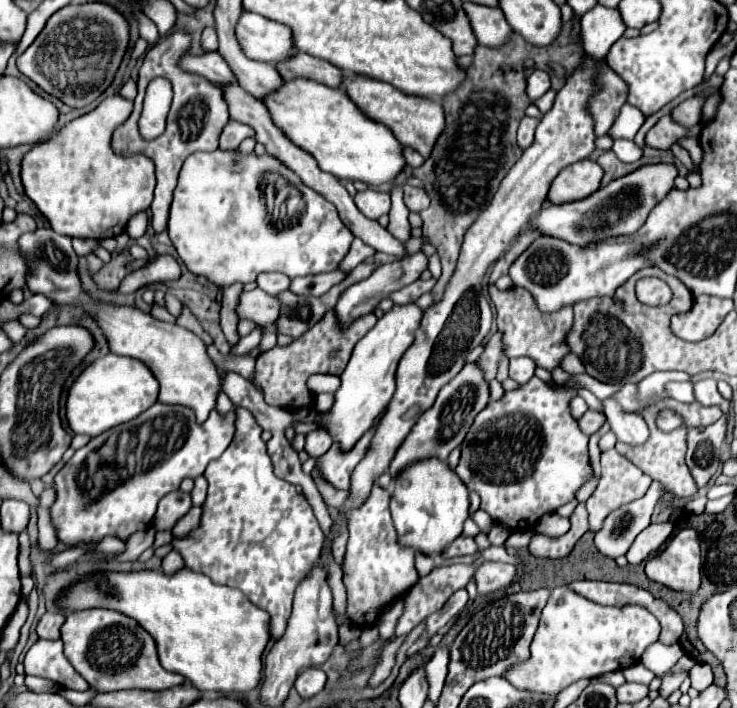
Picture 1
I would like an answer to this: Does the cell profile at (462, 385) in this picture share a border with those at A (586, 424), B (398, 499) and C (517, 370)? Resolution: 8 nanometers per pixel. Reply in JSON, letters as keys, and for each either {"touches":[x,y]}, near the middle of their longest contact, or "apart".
{"A":"apart","B":{"touches":[420,460]},"C":"apart"}

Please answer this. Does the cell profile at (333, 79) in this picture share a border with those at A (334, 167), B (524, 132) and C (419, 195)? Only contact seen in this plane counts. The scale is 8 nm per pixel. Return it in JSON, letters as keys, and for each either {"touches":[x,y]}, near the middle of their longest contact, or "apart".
{"A":{"touches":[314,81]},"B":"apart","C":"apart"}

